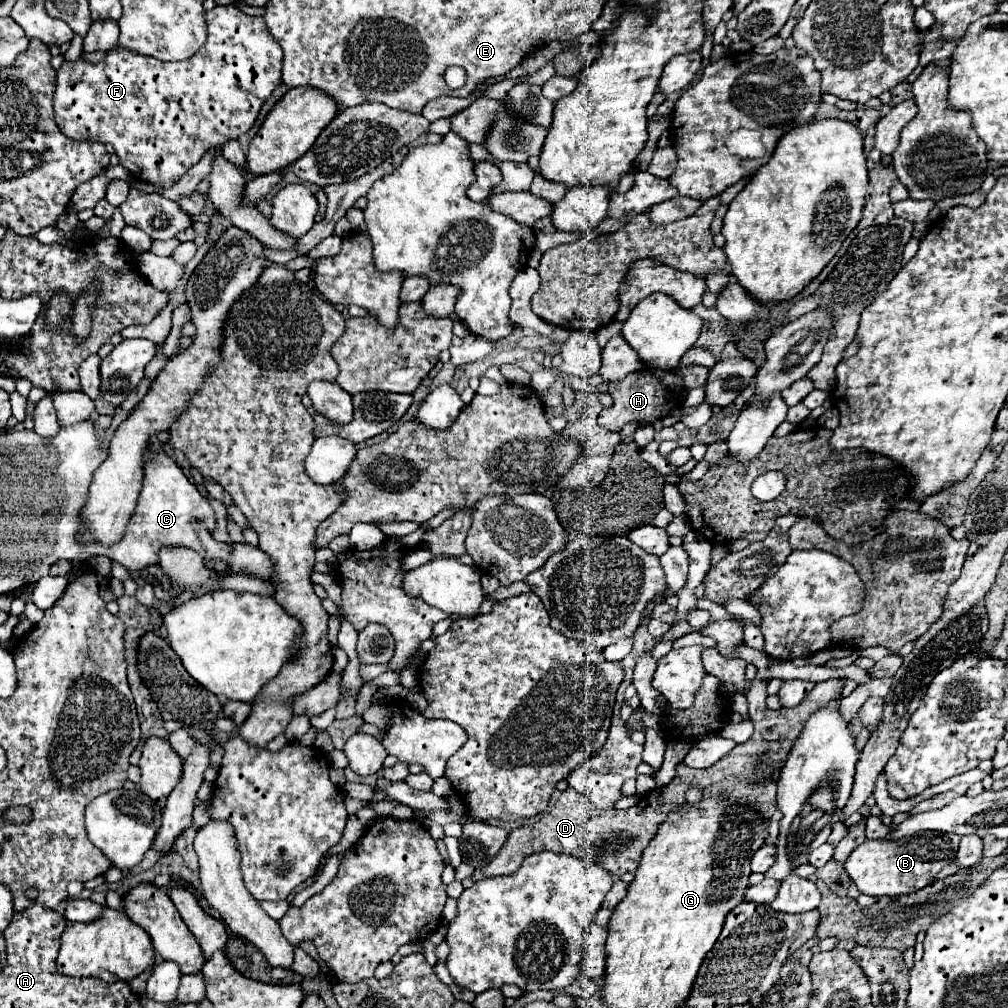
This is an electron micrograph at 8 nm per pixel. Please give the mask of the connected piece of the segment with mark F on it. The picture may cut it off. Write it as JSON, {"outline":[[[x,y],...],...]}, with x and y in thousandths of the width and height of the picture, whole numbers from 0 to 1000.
{"outline":[[[226,4],[226,6],[214,6],[212,10],[204,12],[204,24],[206,24],[206,42],[188,60],[161,62],[161,60],[153,60],[153,58],[143,56],[143,54],[129,52],[129,50],[125,50],[121,46],[115,46],[115,48],[111,48],[105,54],[105,58],[101,62],[95,62],[95,63],[91,63],[91,62],[87,62],[83,58],[79,58],[75,62],[63,62],[58,67],[58,73],[56,73],[56,89],[54,89],[54,119],[58,121],[58,127],[69,139],[75,139],[75,141],[89,139],[89,141],[111,143],[115,155],[119,157],[119,165],[123,165],[125,169],[129,169],[129,173],[133,177],[139,177],[141,181],[155,183],[159,187],[161,185],[163,187],[173,185],[173,181],[177,181],[177,177],[181,177],[185,173],[185,169],[188,169],[188,165],[192,165],[196,161],[196,157],[200,157],[200,153],[204,149],[208,149],[210,145],[220,145],[222,141],[226,141],[230,137],[238,137],[240,133],[244,133],[250,127],[250,123],[254,121],[260,103],[268,97],[268,93],[272,91],[272,87],[280,81],[280,48],[270,38],[270,34],[264,30],[264,24],[262,24],[262,18],[260,16],[244,16],[232,4]]]}

